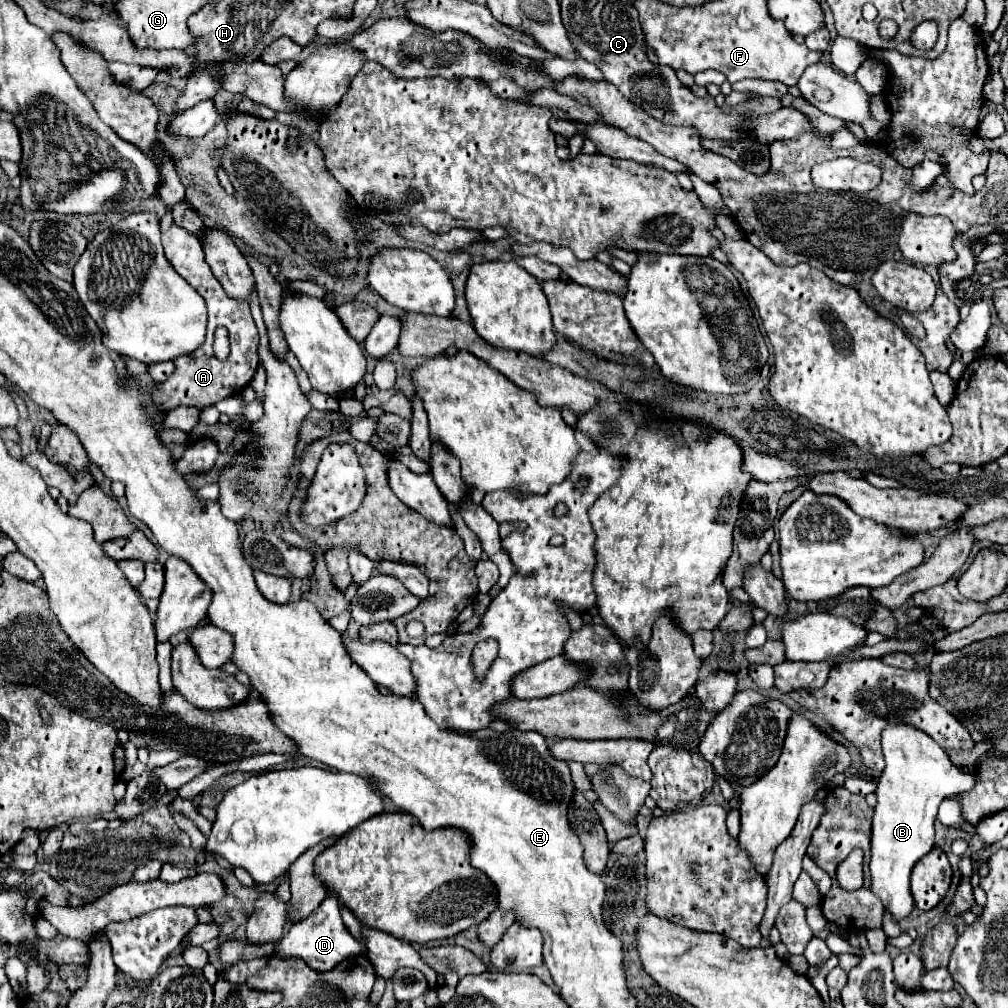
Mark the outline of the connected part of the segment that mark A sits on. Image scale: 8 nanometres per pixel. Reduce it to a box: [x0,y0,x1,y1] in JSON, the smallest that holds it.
[155,225,259,411]

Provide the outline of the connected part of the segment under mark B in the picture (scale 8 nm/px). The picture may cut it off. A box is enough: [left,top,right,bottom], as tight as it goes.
[871,723,973,921]

